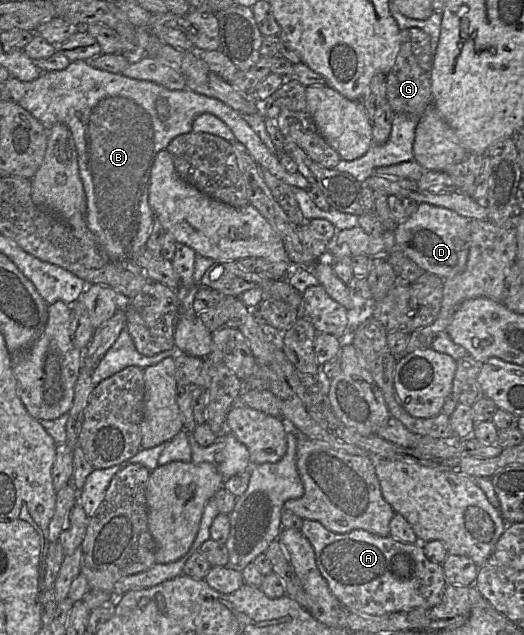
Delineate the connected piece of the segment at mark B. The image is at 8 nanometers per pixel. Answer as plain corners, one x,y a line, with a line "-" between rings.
76,60
76,61
72,61
63,70
43,72
43,74
39,76
37,79
31,81
30,83
27,83
27,92
23,97
23,99
18,102
18,104
21,107
23,107
25,110
30,112
40,123
42,123
42,125
47,130
49,130
56,123
65,124
70,130
75,142
77,153
78,153
79,174
84,186
84,191
87,199
87,209
86,209
87,227
95,235
95,237
97,238
98,242
100,243
101,247
106,252
106,254
114,260
124,260
124,259
129,260
129,258
131,258
131,253
143,252
147,248
146,246
147,240
152,232
152,227
154,222
154,214
149,204
149,184
150,184
151,169
155,161
156,155
161,150
166,150
169,143
176,136
192,132
193,121
197,116
203,113
210,113
217,116
219,119
221,119
231,129
236,140
242,143
247,148
250,155
259,166
266,168
278,179
281,179
283,182
293,186
293,192
294,192
295,198
299,204
299,207
302,211
305,221
309,221
315,218
326,219
336,227
337,232
359,226
358,216
356,215
343,213
332,208
326,211
318,208
307,193
307,189
310,186
310,183
307,181
307,179
303,177
303,175
299,171
295,173
287,172
283,168
283,166
280,164
278,156
270,152
270,150
262,142
258,134
252,129
252,127
243,118
243,116
239,112
237,112
236,110
234,110
233,108
231,108
230,106
228,106
227,104
225,104
224,102
216,98
208,97
203,94
196,93
189,89
170,90
151,81
137,80
137,79
124,76
123,74
112,73
105,70
96,69
91,65
89,65
89,63
85,60

